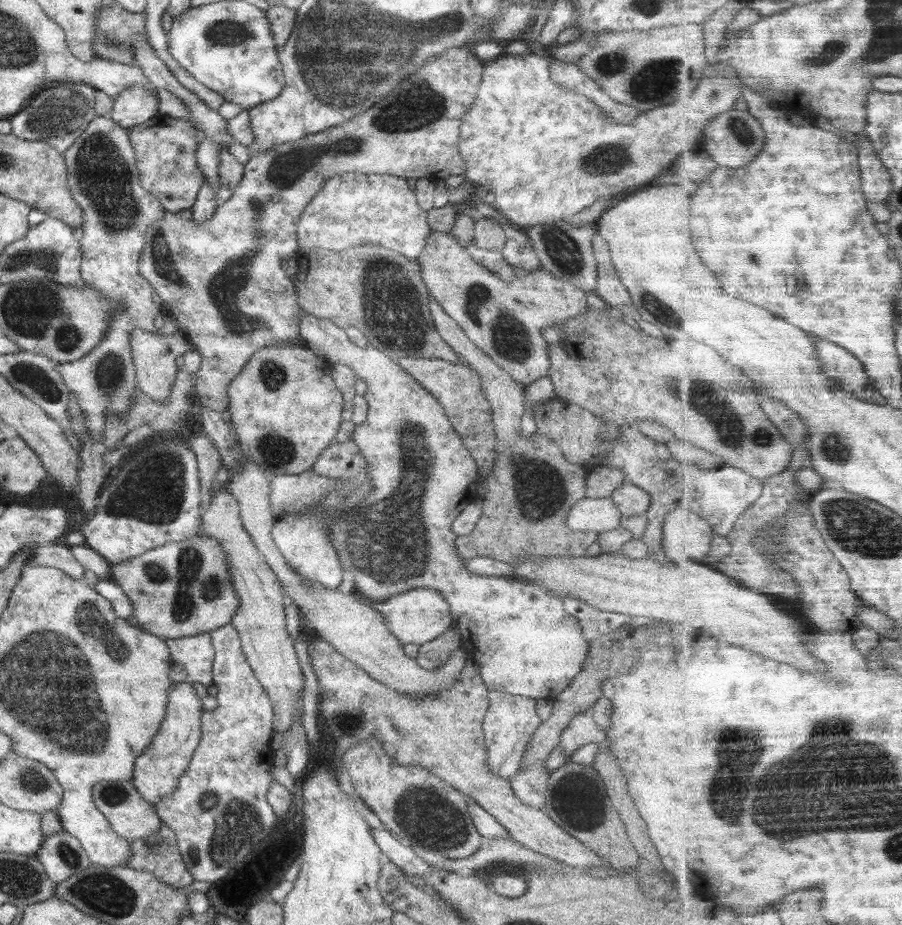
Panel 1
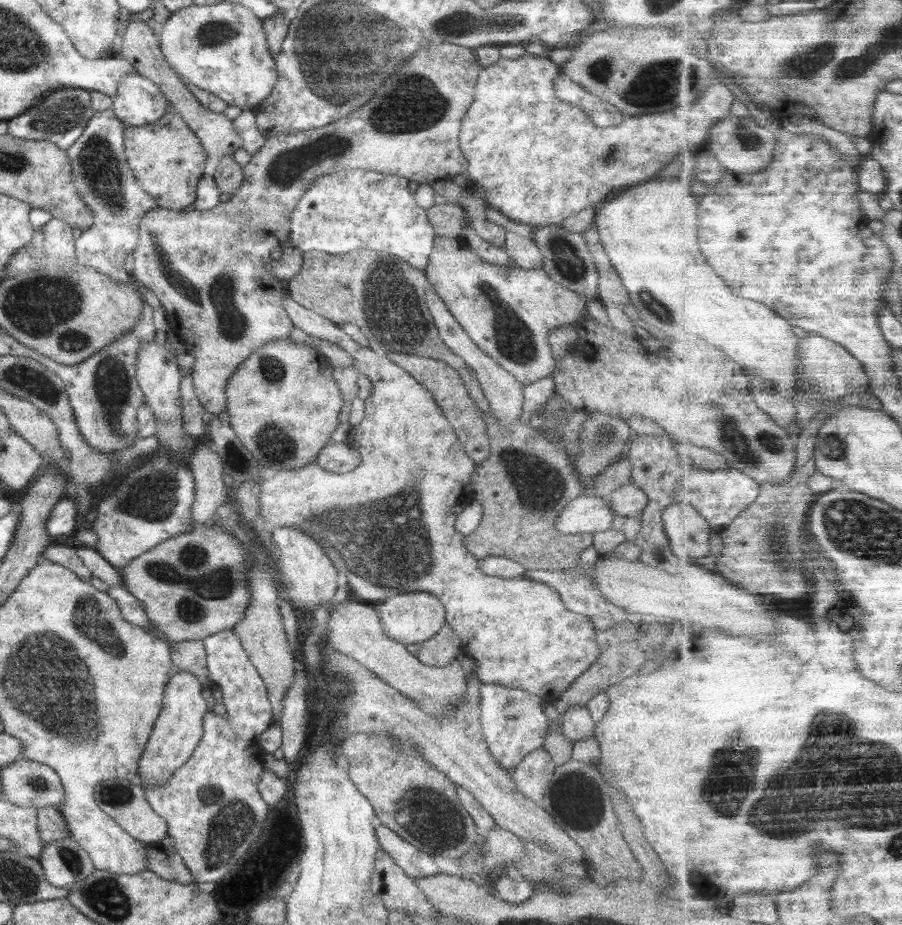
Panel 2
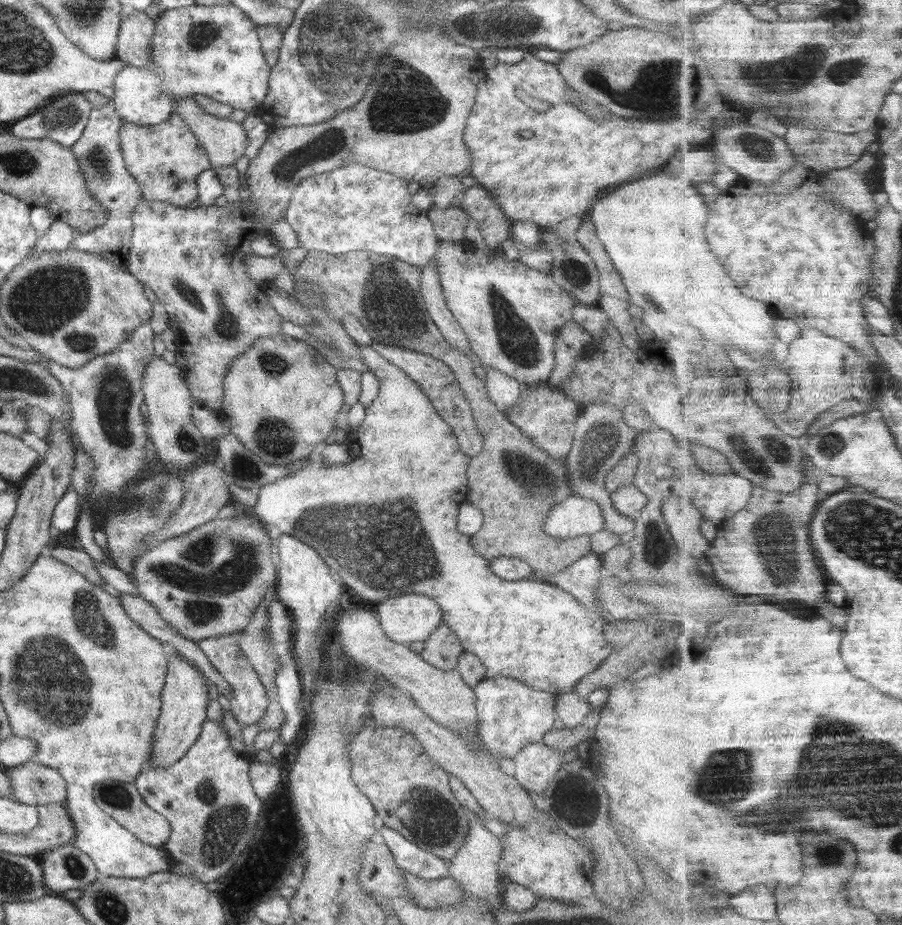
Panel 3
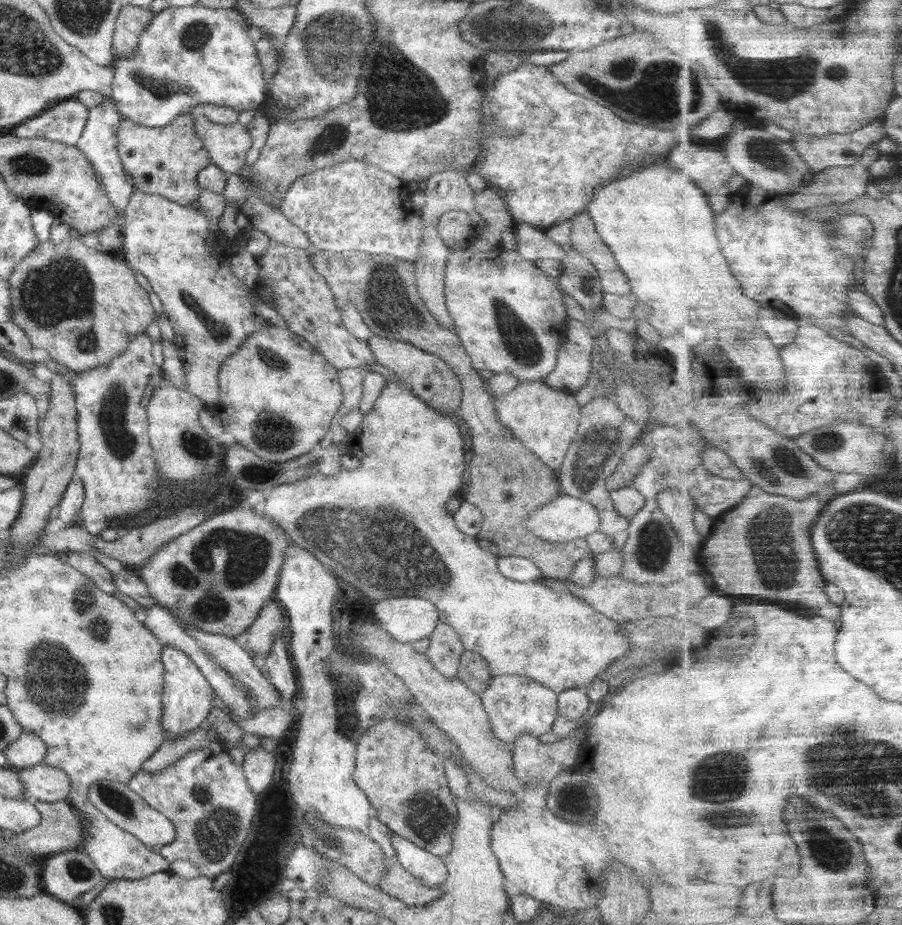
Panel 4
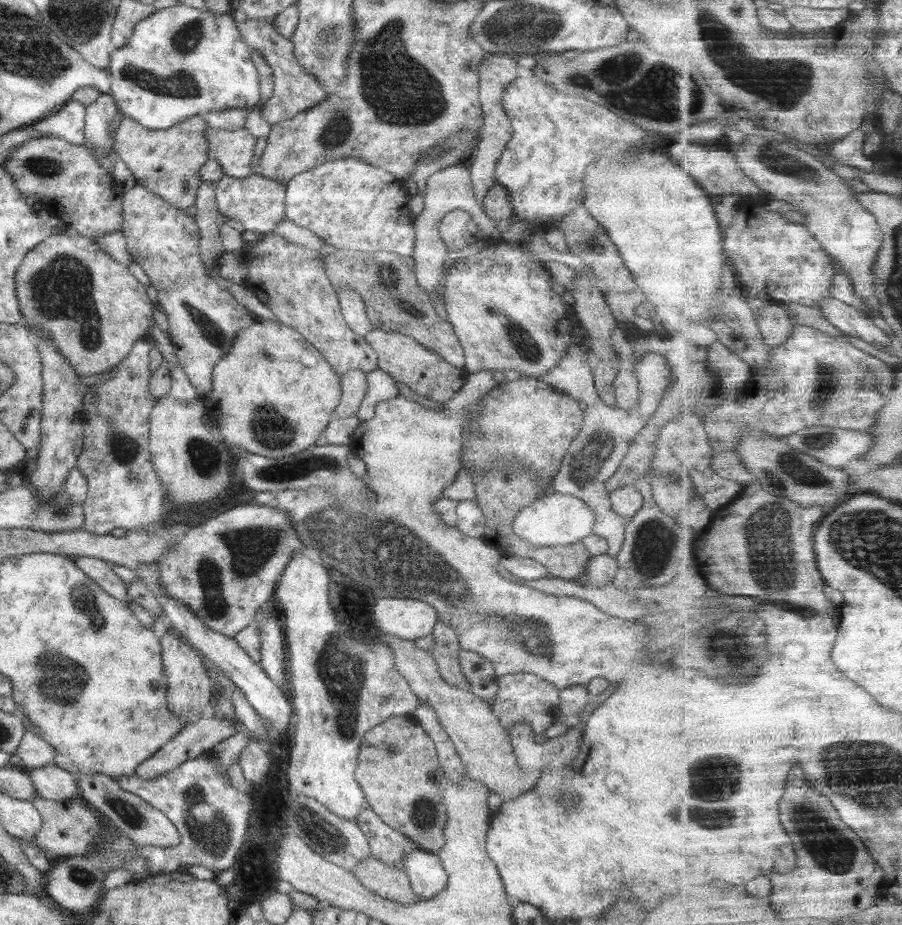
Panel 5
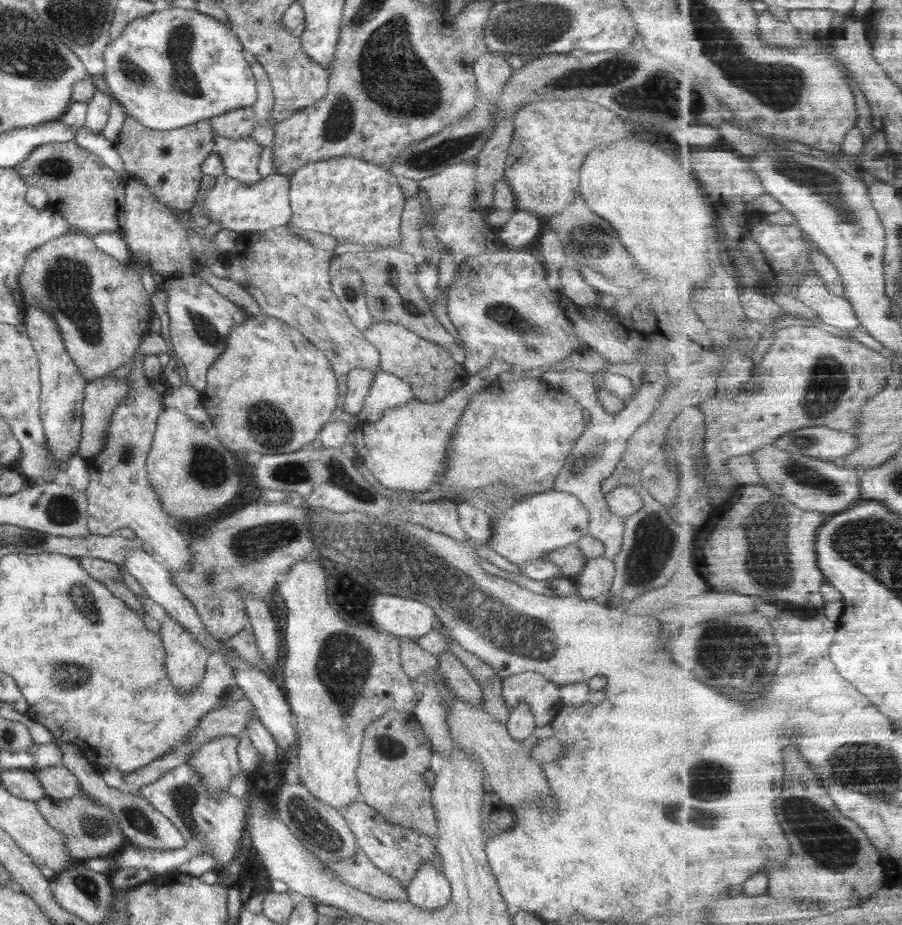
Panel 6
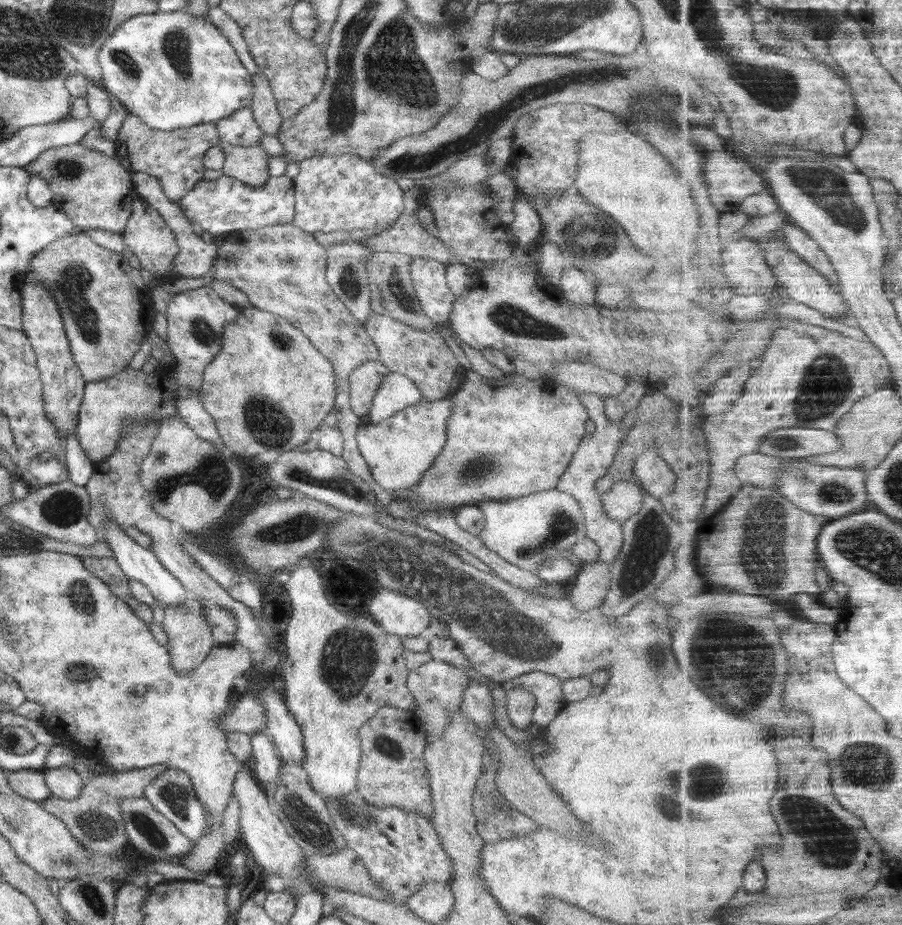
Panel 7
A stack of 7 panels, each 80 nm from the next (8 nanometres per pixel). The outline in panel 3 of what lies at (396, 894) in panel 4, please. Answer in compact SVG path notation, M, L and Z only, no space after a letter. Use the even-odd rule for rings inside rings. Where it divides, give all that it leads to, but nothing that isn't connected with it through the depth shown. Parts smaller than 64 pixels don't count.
M403 870L402 876L406 890L410 892L408 900L421 909L451 906L464 897L458 890L458 882L454 882L450 874L442 880L423 880Z

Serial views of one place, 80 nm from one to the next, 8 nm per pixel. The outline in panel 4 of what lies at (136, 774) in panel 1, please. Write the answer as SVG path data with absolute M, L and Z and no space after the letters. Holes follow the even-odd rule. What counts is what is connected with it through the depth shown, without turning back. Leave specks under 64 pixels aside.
M164 644L161 661L165 668L165 683L161 696L161 725L167 730L165 740L170 740L192 732L201 724L206 723L206 717L214 706L215 692L212 690L211 684L204 678L202 671L183 650Z

